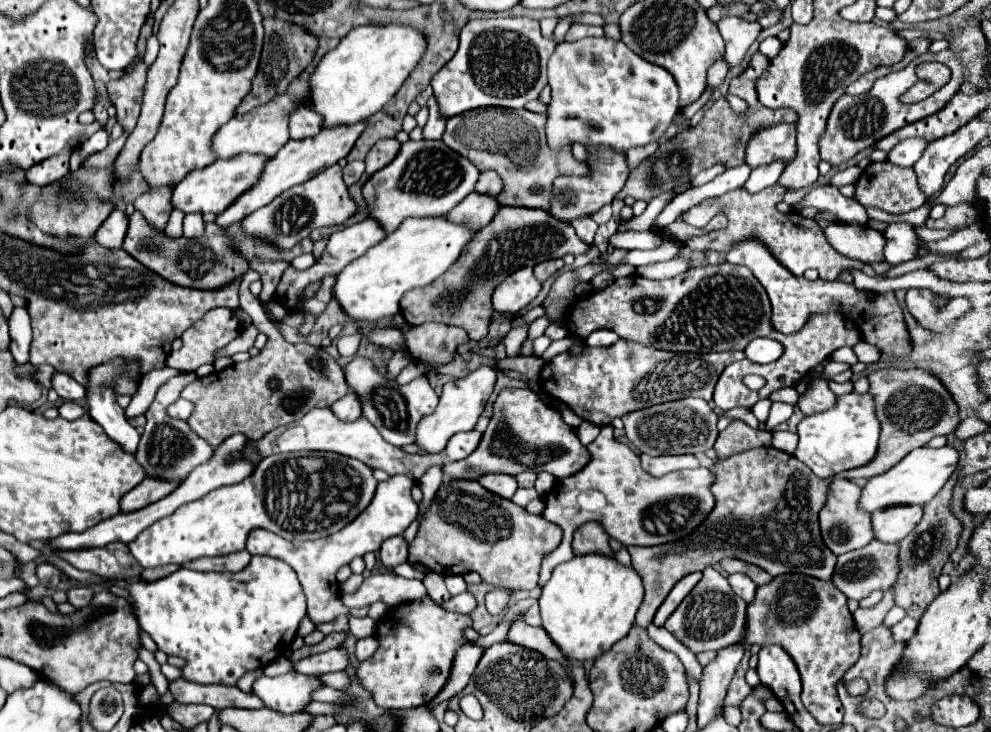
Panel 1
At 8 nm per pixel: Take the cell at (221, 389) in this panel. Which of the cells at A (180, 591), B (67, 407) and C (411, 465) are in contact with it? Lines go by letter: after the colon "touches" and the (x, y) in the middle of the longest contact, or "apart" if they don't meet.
A: apart
B: apart
C: touches (290, 422)

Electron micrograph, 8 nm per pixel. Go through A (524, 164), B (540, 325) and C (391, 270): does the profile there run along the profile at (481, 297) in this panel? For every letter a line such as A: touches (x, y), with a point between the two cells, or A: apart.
A: touches (525, 207)
B: apart
C: touches (436, 278)

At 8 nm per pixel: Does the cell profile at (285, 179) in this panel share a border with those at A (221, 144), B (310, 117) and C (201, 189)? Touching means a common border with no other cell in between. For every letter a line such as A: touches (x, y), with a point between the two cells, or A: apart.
A: touches (280, 148)
B: touches (307, 138)
C: touches (246, 190)

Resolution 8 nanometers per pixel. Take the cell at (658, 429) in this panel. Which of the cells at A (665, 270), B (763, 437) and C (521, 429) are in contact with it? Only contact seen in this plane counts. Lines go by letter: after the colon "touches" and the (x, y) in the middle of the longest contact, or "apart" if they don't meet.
A: apart
B: touches (715, 439)
C: apart

